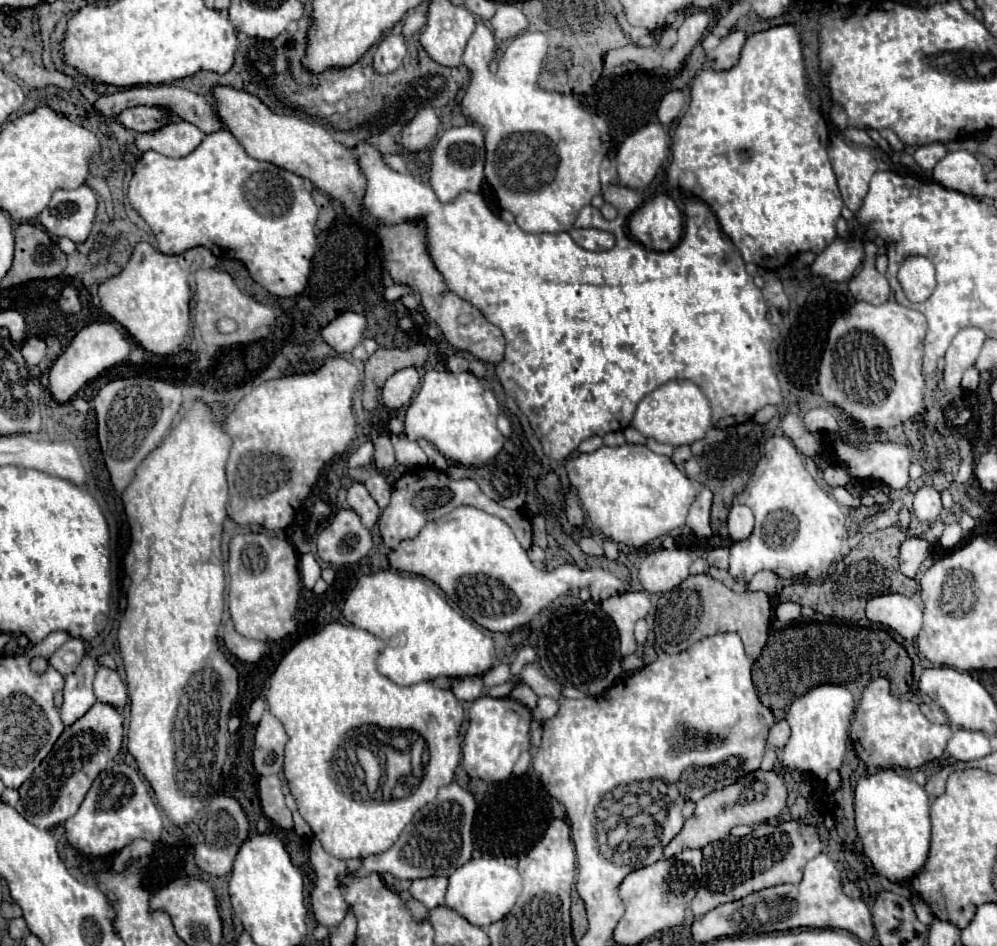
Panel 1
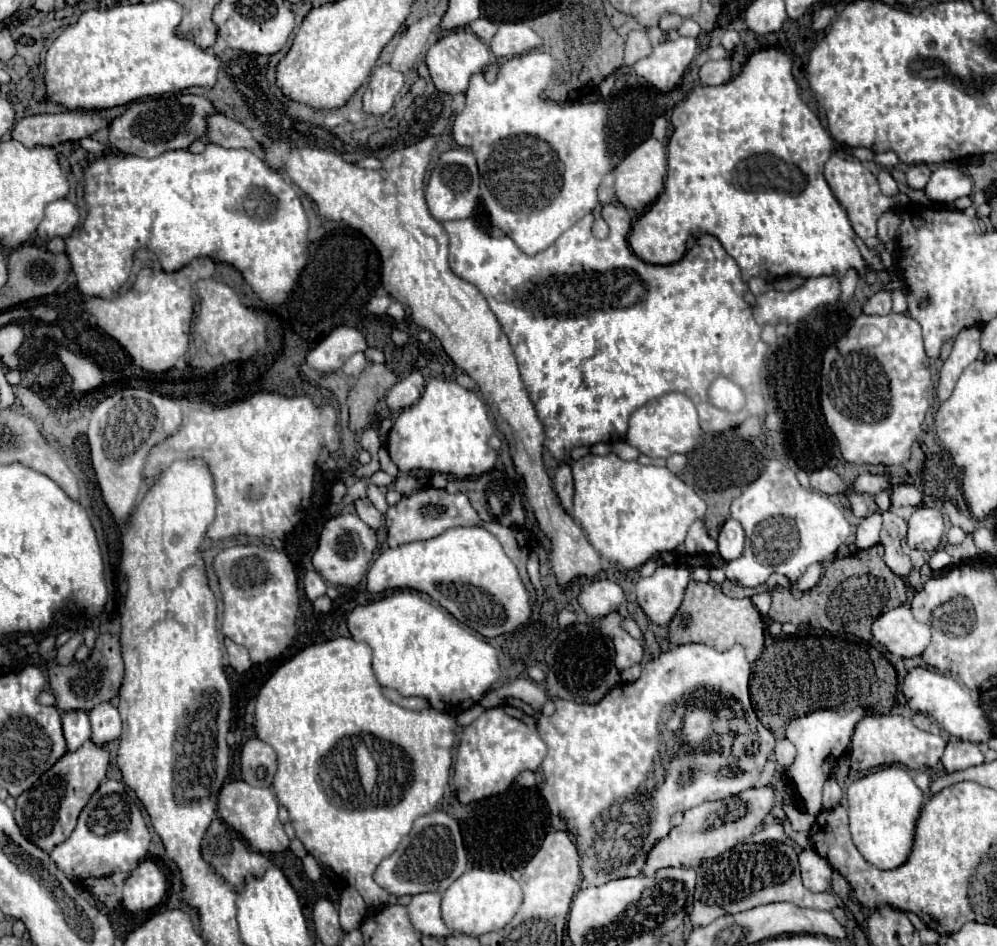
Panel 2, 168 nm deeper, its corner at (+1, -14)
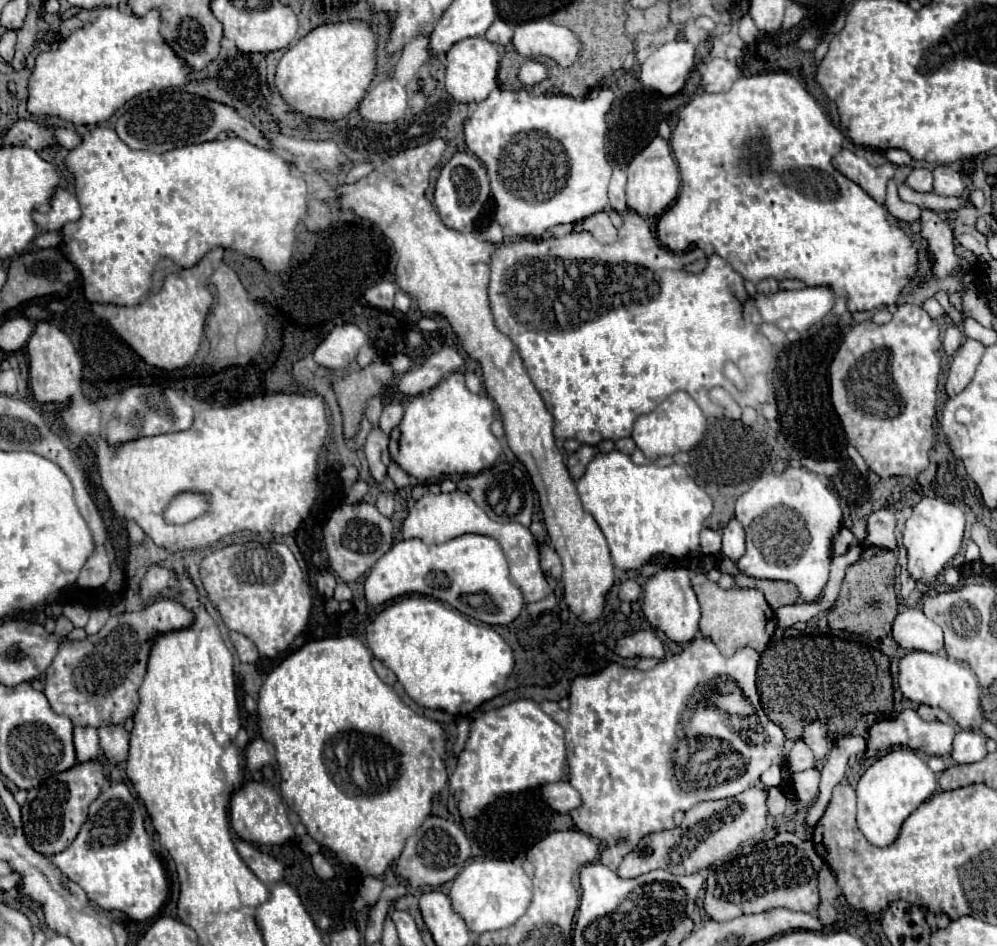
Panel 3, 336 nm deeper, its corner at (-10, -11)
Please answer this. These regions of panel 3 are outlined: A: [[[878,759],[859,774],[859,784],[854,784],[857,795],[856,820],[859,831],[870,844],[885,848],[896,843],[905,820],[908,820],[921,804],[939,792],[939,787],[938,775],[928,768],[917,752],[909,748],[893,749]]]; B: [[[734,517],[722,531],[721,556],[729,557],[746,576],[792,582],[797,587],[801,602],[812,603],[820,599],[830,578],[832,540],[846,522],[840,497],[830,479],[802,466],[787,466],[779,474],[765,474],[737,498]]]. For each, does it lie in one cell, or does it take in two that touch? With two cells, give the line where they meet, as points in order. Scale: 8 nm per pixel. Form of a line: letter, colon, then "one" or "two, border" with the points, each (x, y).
A: one
B: two, border (734, 518), (740, 522), (745, 535), (745, 551), (736, 563)

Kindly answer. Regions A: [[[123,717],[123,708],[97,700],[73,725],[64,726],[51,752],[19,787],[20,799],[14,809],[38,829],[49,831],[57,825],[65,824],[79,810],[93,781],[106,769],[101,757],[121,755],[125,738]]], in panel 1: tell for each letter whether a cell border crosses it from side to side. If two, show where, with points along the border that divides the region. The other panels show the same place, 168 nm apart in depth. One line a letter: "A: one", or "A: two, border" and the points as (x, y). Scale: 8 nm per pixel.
A: one

